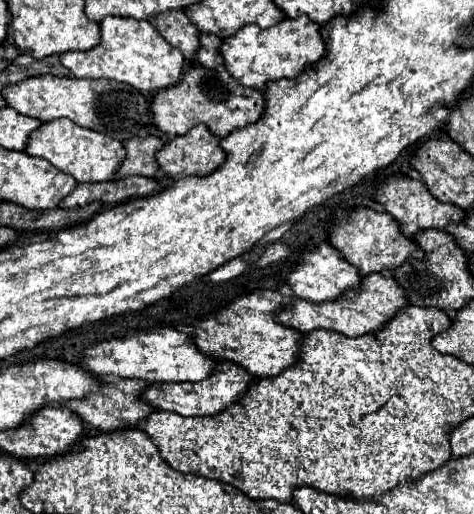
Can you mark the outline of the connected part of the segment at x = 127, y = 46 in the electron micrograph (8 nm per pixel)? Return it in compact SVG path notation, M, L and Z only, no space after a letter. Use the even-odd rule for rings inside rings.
M105 18L101 24L101 44L95 46L93 50L87 52L65 52L61 54L61 64L71 70L75 78L109 78L117 82L131 84L137 90L147 90L147 92L157 92L163 90L165 86L173 86L179 82L181 72L183 72L183 54L169 46L165 38L161 38L159 30L149 22L149 20L133 20L133 18Z

